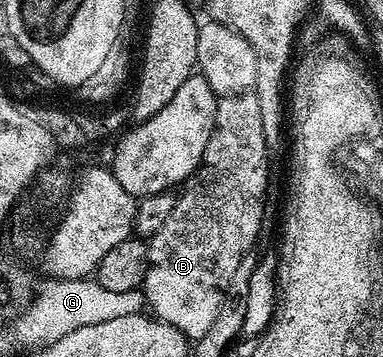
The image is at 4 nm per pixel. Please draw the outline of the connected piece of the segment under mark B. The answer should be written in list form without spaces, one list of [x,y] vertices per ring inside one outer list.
[[[254,93],[230,94],[228,98],[219,98],[215,104],[215,127],[209,136],[209,144],[205,144],[203,153],[203,163],[195,169],[195,173],[187,179],[182,187],[181,193],[176,197],[173,204],[173,213],[166,218],[165,224],[147,242],[149,252],[149,268],[145,272],[145,280],[141,287],[145,306],[148,311],[158,321],[173,324],[188,340],[198,340],[209,332],[209,327],[213,325],[213,320],[217,320],[217,312],[223,310],[223,299],[227,296],[227,289],[233,280],[233,272],[237,272],[237,264],[249,253],[252,253],[251,245],[255,242],[255,237],[259,234],[259,229],[263,226],[263,209],[267,206],[267,181],[271,178],[271,158],[267,155],[269,143],[265,136],[265,124],[261,124],[261,104],[257,104]]]

